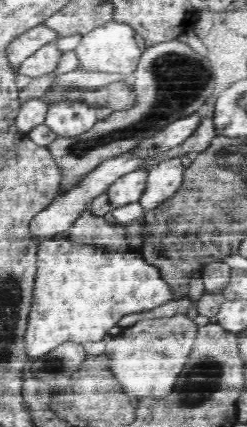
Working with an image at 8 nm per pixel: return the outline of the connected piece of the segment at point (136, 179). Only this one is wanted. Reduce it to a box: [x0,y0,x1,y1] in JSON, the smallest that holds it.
[107,170,147,210]

